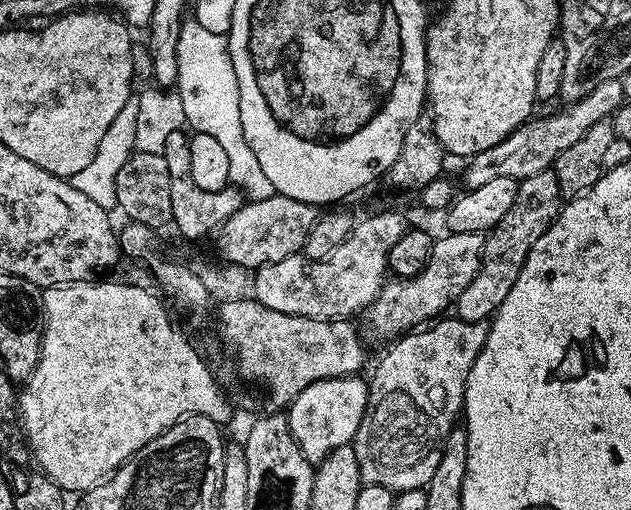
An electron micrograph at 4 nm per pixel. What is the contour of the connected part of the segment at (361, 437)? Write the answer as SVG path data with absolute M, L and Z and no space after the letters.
M455 315L449 317L449 321L440 319L395 338L370 376L366 411L351 444L354 455L358 457L358 471L363 484L386 487L397 494L424 489L430 483L444 450L444 440L457 424L458 414L464 408L466 381L474 367L474 359L478 359L486 343L489 326L488 321L461 321Z

